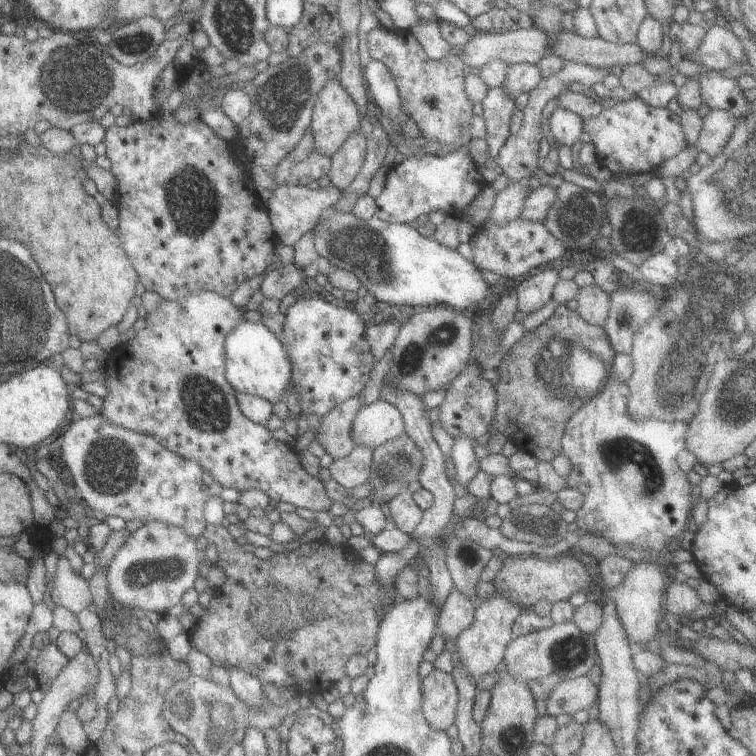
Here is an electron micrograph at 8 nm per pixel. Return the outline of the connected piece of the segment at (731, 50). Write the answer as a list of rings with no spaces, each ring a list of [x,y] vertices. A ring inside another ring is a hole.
[[[711,25],[701,39],[698,47],[688,53],[689,58],[698,66],[712,71],[732,69],[735,63],[747,63],[741,41],[724,26]]]

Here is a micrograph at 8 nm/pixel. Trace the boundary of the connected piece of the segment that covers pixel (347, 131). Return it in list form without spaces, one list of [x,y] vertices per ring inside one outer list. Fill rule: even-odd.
[[[337,77],[329,79],[318,92],[316,103],[312,108],[312,117],[307,130],[311,132],[313,149],[319,154],[330,157],[353,133],[359,132],[360,114],[356,104],[349,98],[346,90],[339,84]]]

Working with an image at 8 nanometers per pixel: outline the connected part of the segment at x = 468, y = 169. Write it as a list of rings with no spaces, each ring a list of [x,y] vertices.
[[[466,144],[459,150],[431,154],[407,154],[389,170],[383,190],[374,198],[375,216],[386,223],[407,224],[417,216],[440,210],[446,215],[461,218],[464,208],[477,196],[485,183],[478,167],[468,155]]]

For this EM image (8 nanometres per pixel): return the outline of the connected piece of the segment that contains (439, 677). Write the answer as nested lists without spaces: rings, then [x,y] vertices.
[[[432,668],[425,678],[420,679],[420,693],[423,718],[432,729],[445,732],[454,724],[458,703],[452,674]]]

